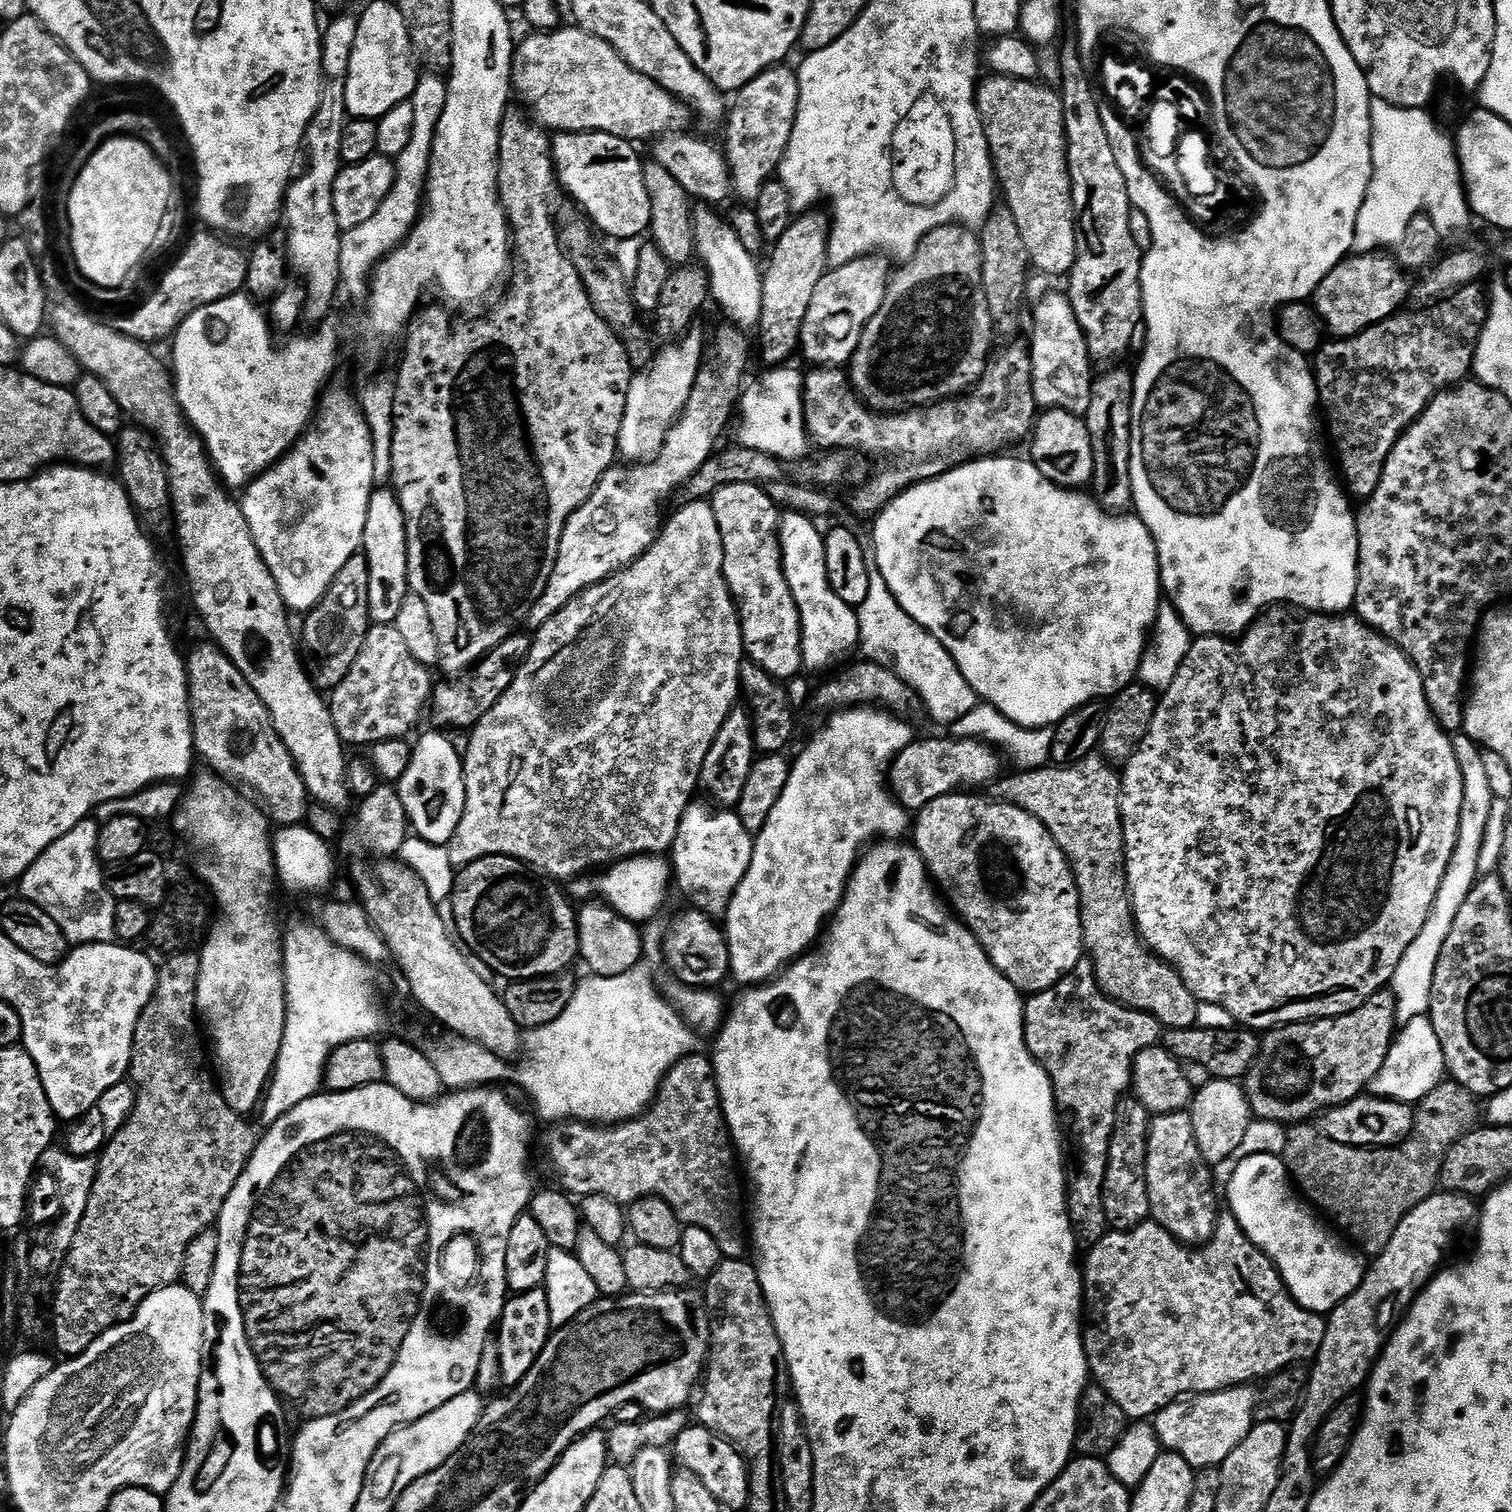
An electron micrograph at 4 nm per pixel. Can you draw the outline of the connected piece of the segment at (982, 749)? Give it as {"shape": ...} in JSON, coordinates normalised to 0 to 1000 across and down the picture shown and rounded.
{"shape":[[[604,489],[603,492],[590,503],[589,523],[601,538],[610,536],[615,530],[618,530],[618,528],[628,526],[636,522],[648,522],[650,519],[653,520],[662,515],[662,498],[657,493],[649,489],[626,489]]]}

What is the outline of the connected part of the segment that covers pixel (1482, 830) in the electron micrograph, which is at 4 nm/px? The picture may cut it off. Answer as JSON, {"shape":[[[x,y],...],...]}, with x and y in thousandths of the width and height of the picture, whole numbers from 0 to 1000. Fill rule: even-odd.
{"shape":[[[968,485],[961,486],[960,493],[962,499],[964,499],[964,507],[967,509],[968,517],[964,557],[962,561],[959,573],[956,574],[956,581],[954,581],[954,586],[951,586],[951,594],[948,594],[946,607],[943,607],[943,612],[940,612],[938,620],[933,623],[933,626],[930,627],[930,631],[927,631],[927,636],[925,636],[921,645],[919,655],[923,657],[924,667],[927,669],[929,668],[946,669],[948,642],[951,642],[951,634],[954,634],[954,626],[956,626],[956,620],[959,620],[962,607],[964,607],[964,602],[967,602],[972,589],[979,579],[979,565],[981,563],[981,555],[984,553],[984,544],[987,542],[988,527],[985,521],[985,513],[983,512],[979,493]]]}

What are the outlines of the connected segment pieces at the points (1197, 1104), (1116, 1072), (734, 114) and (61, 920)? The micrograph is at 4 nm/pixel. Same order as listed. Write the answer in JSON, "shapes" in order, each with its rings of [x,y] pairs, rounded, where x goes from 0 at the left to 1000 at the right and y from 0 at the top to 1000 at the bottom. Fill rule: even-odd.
{"shapes":[[[[804,713],[790,722],[786,736],[790,744],[790,755],[792,755],[796,767],[800,771],[805,771],[817,764],[829,740],[823,719],[816,714]]],[[[718,634],[704,647],[700,648],[691,656],[686,656],[679,659],[677,665],[677,686],[683,700],[693,708],[696,720],[698,722],[700,738],[703,745],[709,751],[709,757],[713,758],[716,755],[725,754],[720,751],[722,746],[730,746],[730,754],[735,755],[733,746],[738,749],[741,727],[749,719],[749,706],[753,697],[759,693],[765,692],[770,683],[769,678],[763,671],[745,667],[739,661],[735,661],[728,655],[725,649],[725,642],[722,634]]],[[[516,42],[512,45],[509,45],[506,47],[504,50],[502,50],[501,52],[497,52],[493,58],[490,58],[489,60],[486,63],[486,66],[485,70],[483,68],[483,73],[480,77],[480,83],[481,82],[481,88],[479,90],[479,95],[478,95],[478,100],[479,103],[481,104],[481,110],[484,112],[484,126],[488,130],[490,130],[492,132],[492,134],[499,134],[501,131],[501,128],[504,128],[504,123],[507,122],[509,119],[511,118],[515,114],[516,108],[517,104],[520,102],[521,99],[521,95],[522,94],[522,89],[525,86],[525,82],[526,81],[526,76],[528,75],[530,65],[530,58],[529,58],[529,51],[528,48],[524,44],[521,45],[522,43]]],[[[59,541],[52,544],[46,552],[38,554],[12,583],[13,595],[30,602],[48,625],[71,624],[77,619],[78,597],[66,567],[67,546]]]]}

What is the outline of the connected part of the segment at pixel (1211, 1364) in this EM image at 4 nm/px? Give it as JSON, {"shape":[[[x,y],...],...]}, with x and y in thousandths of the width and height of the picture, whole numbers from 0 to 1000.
{"shape":[[[813,803],[808,804],[804,809],[804,815],[798,823],[786,824],[781,823],[774,817],[770,812],[764,808],[757,808],[751,812],[745,813],[733,813],[728,821],[726,821],[719,829],[720,837],[716,837],[717,858],[718,860],[718,878],[717,878],[717,892],[720,896],[721,910],[727,917],[729,918],[739,930],[749,940],[754,940],[757,938],[764,937],[772,929],[781,925],[785,925],[794,921],[808,921],[810,918],[819,918],[827,916],[828,913],[838,913],[845,907],[860,903],[860,901],[867,901],[870,899],[872,893],[874,890],[874,885],[877,885],[877,873],[872,868],[864,866],[852,854],[847,845],[846,840],[841,836],[841,833],[821,813],[819,808]]]}

